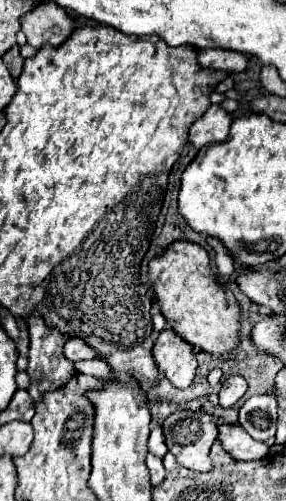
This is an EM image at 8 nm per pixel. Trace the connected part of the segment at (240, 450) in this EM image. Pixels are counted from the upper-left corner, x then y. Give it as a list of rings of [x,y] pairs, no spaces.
[[[218,424],[218,440],[236,460],[260,460],[268,454],[268,444],[250,438],[238,424]]]

